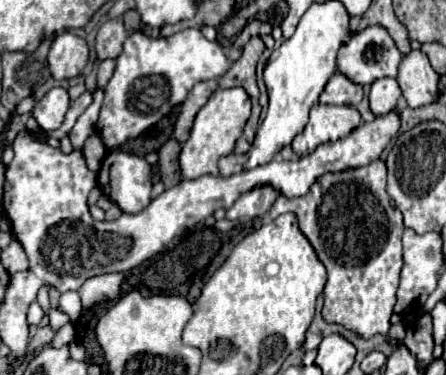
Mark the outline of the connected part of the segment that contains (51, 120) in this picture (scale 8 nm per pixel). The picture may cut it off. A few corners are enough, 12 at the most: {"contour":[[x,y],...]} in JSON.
{"contour":[[52,88],[32,110],[38,126],[56,130],[70,106],[64,88]]}

